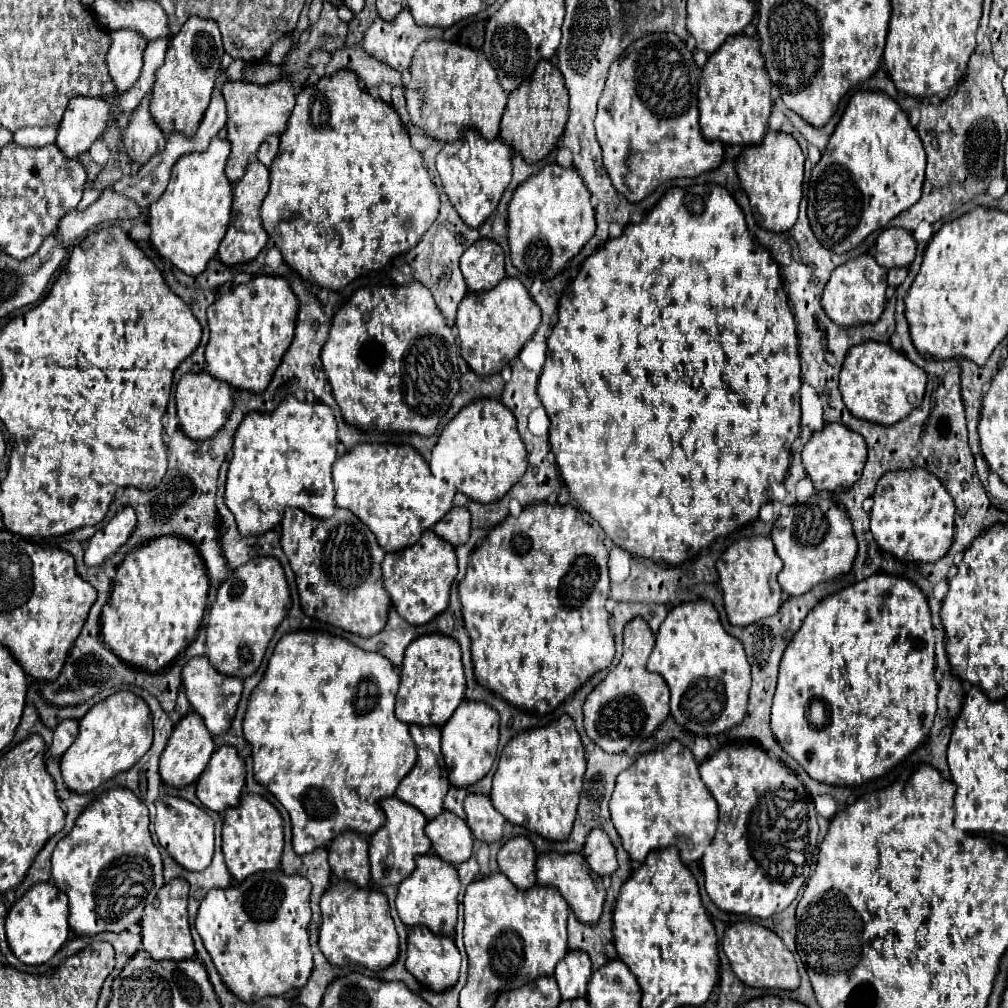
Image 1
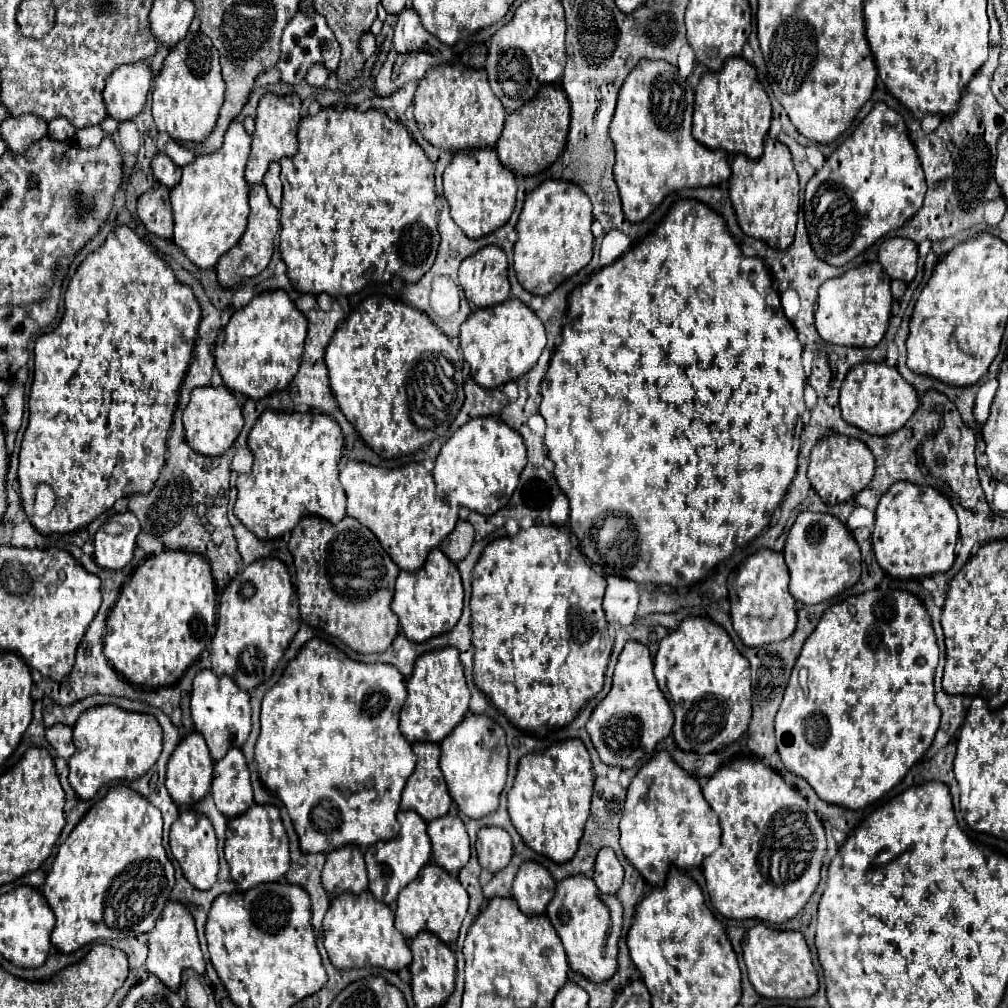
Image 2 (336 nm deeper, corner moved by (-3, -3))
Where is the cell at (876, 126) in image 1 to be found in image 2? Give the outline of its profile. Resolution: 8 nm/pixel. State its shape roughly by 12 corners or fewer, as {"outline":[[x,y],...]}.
{"outline":[[884,102],[810,178],[814,252],[844,266],[926,194]]}

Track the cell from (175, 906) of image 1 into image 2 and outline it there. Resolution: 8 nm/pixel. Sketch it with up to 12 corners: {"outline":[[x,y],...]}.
{"outline":[[166,902],[148,932],[148,972],[178,990],[180,974],[204,974],[194,918]]}

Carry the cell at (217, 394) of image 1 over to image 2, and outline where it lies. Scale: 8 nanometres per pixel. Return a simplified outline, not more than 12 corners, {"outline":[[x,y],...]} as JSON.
{"outline":[[224,386],[194,388],[182,414],[198,454],[224,454],[244,426]]}

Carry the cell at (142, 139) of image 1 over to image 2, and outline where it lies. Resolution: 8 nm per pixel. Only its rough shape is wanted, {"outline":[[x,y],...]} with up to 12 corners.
{"outline":[[162,152],[154,156],[152,170],[160,184],[172,188],[180,180],[178,168]]}

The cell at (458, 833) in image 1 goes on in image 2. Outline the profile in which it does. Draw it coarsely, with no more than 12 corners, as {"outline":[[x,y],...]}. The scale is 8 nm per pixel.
{"outline":[[458,816],[428,822],[432,858],[456,874],[470,860],[470,838]]}

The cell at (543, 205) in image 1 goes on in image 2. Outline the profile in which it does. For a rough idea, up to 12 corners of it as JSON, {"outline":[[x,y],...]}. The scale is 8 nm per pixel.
{"outline":[[544,180],[516,224],[514,270],[546,296],[592,258],[590,198]]}

